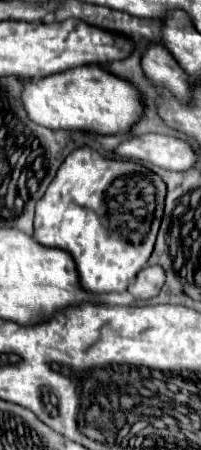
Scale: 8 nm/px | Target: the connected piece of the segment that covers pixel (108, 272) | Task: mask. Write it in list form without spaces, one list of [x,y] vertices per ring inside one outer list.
[[[76,148],[72,154],[66,156],[62,166],[58,168],[56,178],[52,180],[46,194],[36,204],[34,238],[42,246],[62,248],[68,254],[72,254],[80,276],[80,286],[86,292],[120,294],[126,292],[128,284],[146,266],[152,254],[158,226],[162,220],[164,196],[166,196],[164,182],[148,168],[134,162],[102,158],[98,152],[90,148]]]

